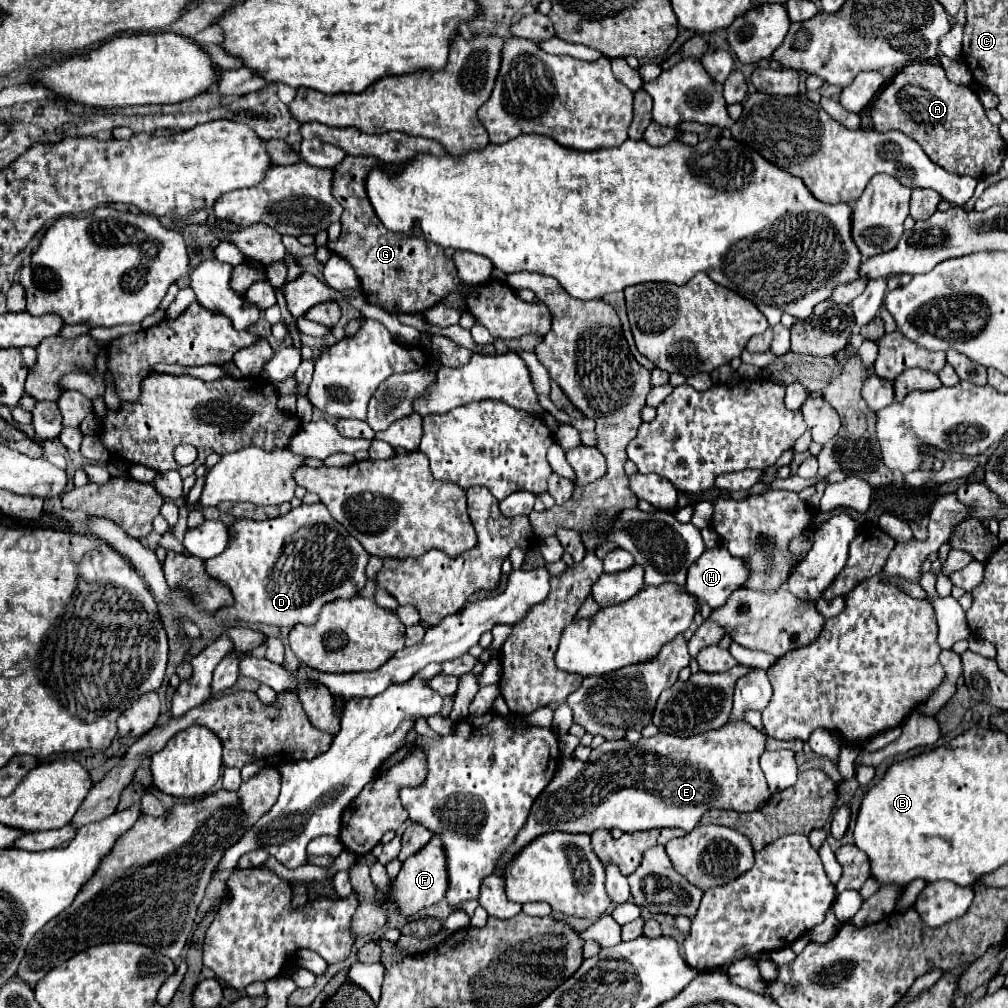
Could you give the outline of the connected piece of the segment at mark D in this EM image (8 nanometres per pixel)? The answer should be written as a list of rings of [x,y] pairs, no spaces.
[[[319,502],[313,506],[301,504],[285,516],[251,522],[237,520],[231,528],[231,542],[223,554],[209,558],[205,562],[207,572],[219,582],[227,584],[235,596],[235,606],[221,608],[217,612],[217,622],[231,622],[235,618],[249,622],[265,622],[273,626],[295,626],[295,624],[313,624],[317,622],[321,606],[337,598],[353,598],[365,586],[365,566],[369,554],[365,548],[343,528],[329,510]]]

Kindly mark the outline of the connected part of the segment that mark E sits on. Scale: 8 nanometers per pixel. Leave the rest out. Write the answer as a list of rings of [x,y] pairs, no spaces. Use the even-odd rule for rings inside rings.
[[[735,720],[727,722],[723,728],[703,732],[691,738],[657,734],[651,738],[641,738],[637,746],[625,740],[609,740],[595,748],[585,762],[575,758],[563,758],[549,786],[535,800],[525,828],[519,832],[513,846],[505,850],[499,868],[503,868],[533,838],[551,830],[591,834],[595,828],[621,828],[623,832],[651,828],[683,828],[685,832],[691,832],[699,824],[701,816],[713,808],[755,812],[771,796],[767,780],[759,768],[759,754],[765,750],[765,742],[767,734],[763,730],[757,730],[743,720]]]

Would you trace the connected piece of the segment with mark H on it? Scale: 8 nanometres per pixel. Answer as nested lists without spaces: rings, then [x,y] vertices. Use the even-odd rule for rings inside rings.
[[[715,546],[689,566],[685,590],[691,596],[695,596],[701,604],[709,604],[711,608],[719,608],[719,604],[725,604],[725,600],[731,596],[731,592],[735,592],[737,588],[741,588],[747,582],[747,576],[749,576],[749,570],[741,558],[731,556],[725,546]]]

